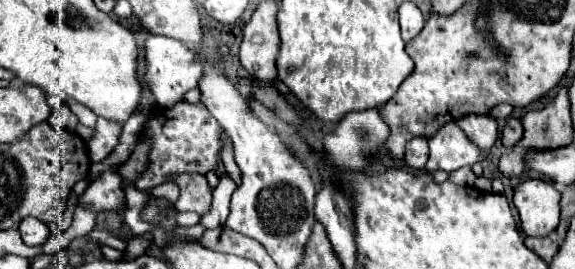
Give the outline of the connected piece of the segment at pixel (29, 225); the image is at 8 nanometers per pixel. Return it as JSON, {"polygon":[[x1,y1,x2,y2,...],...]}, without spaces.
{"polygon":[[24,218,20,222,18,230,22,234,24,244,28,244,28,246,42,246,50,238,48,226,44,222,40,222,38,218]]}

